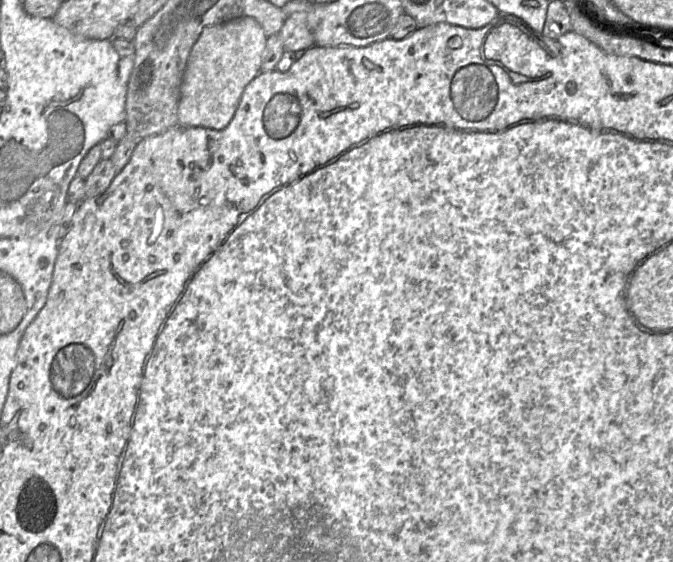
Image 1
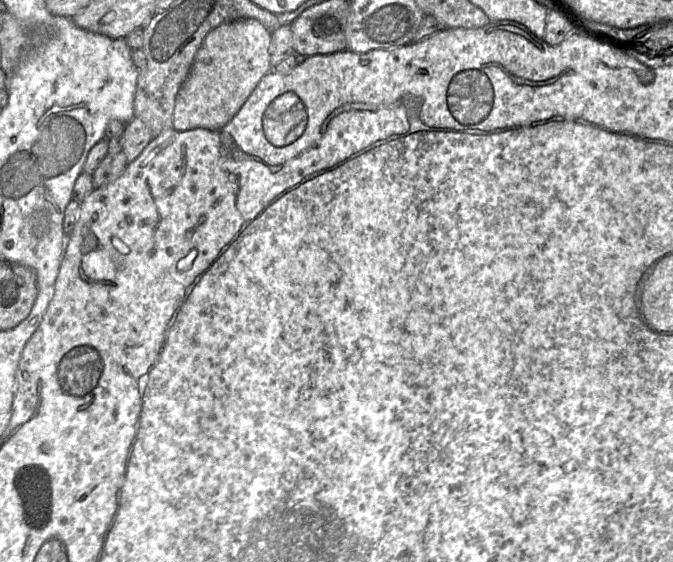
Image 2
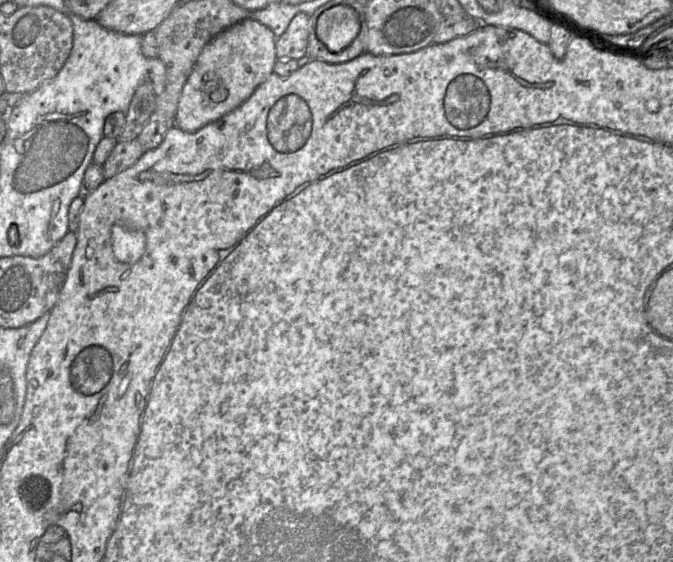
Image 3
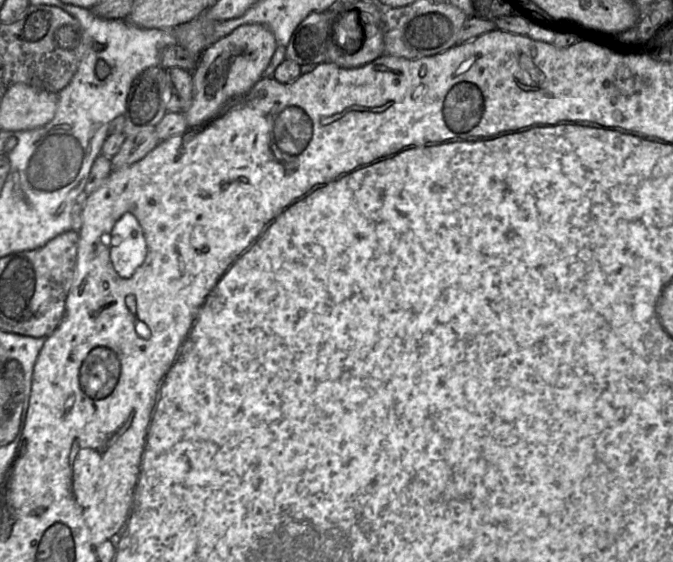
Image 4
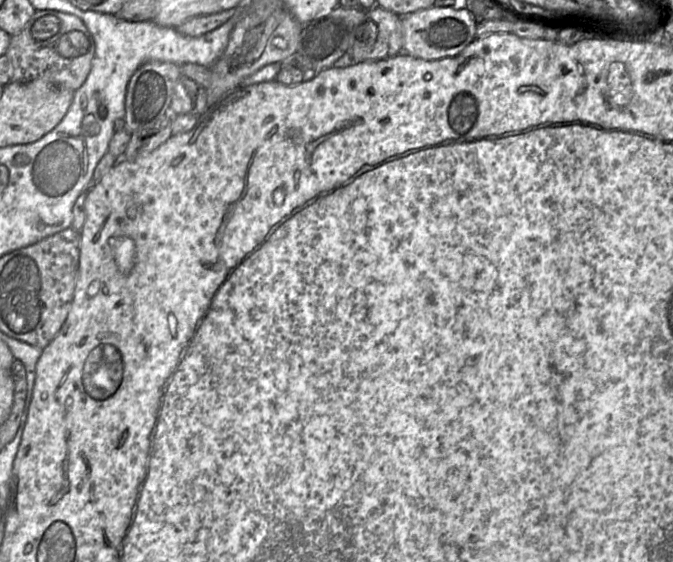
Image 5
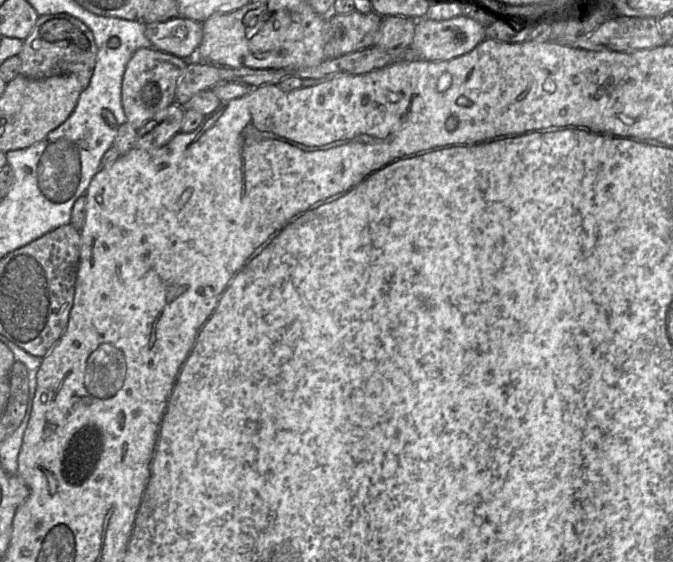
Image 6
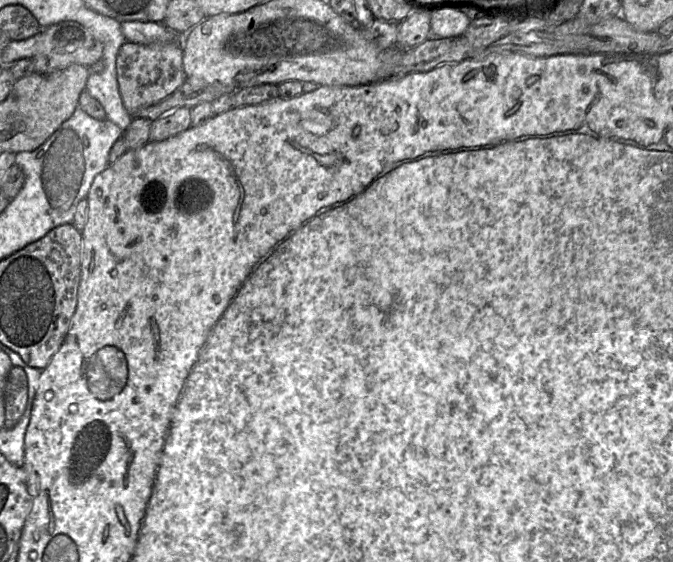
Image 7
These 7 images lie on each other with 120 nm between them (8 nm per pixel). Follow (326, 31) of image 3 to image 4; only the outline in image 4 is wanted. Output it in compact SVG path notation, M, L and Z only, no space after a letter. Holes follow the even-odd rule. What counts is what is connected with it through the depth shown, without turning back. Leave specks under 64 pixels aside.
M345 11L336 17L332 26L332 39L347 52L360 49L364 40L364 29L358 11Z

